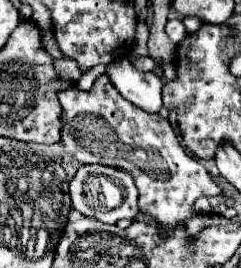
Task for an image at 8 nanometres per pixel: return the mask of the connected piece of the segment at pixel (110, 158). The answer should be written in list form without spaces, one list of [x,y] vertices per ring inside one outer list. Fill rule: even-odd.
[[[101,75],[89,91],[81,91],[77,87],[61,91],[59,101],[63,107],[63,149],[81,163],[113,165],[131,173],[141,193],[141,213],[155,217],[163,225],[165,233],[177,227],[179,221],[187,221],[195,215],[191,205],[197,197],[223,195],[221,187],[209,177],[203,165],[191,159],[179,145],[171,123],[117,95],[107,75]]]

